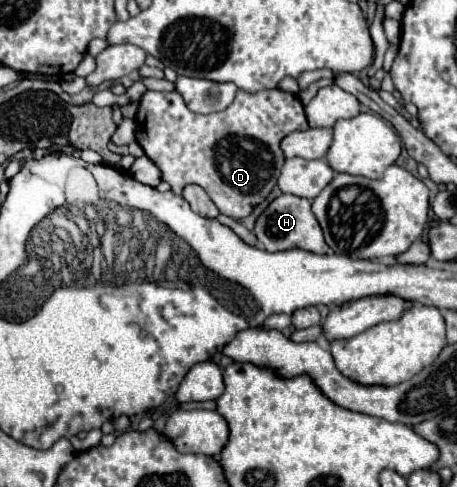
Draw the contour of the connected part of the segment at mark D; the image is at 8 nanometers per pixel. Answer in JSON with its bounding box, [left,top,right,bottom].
[136,88,306,220]

